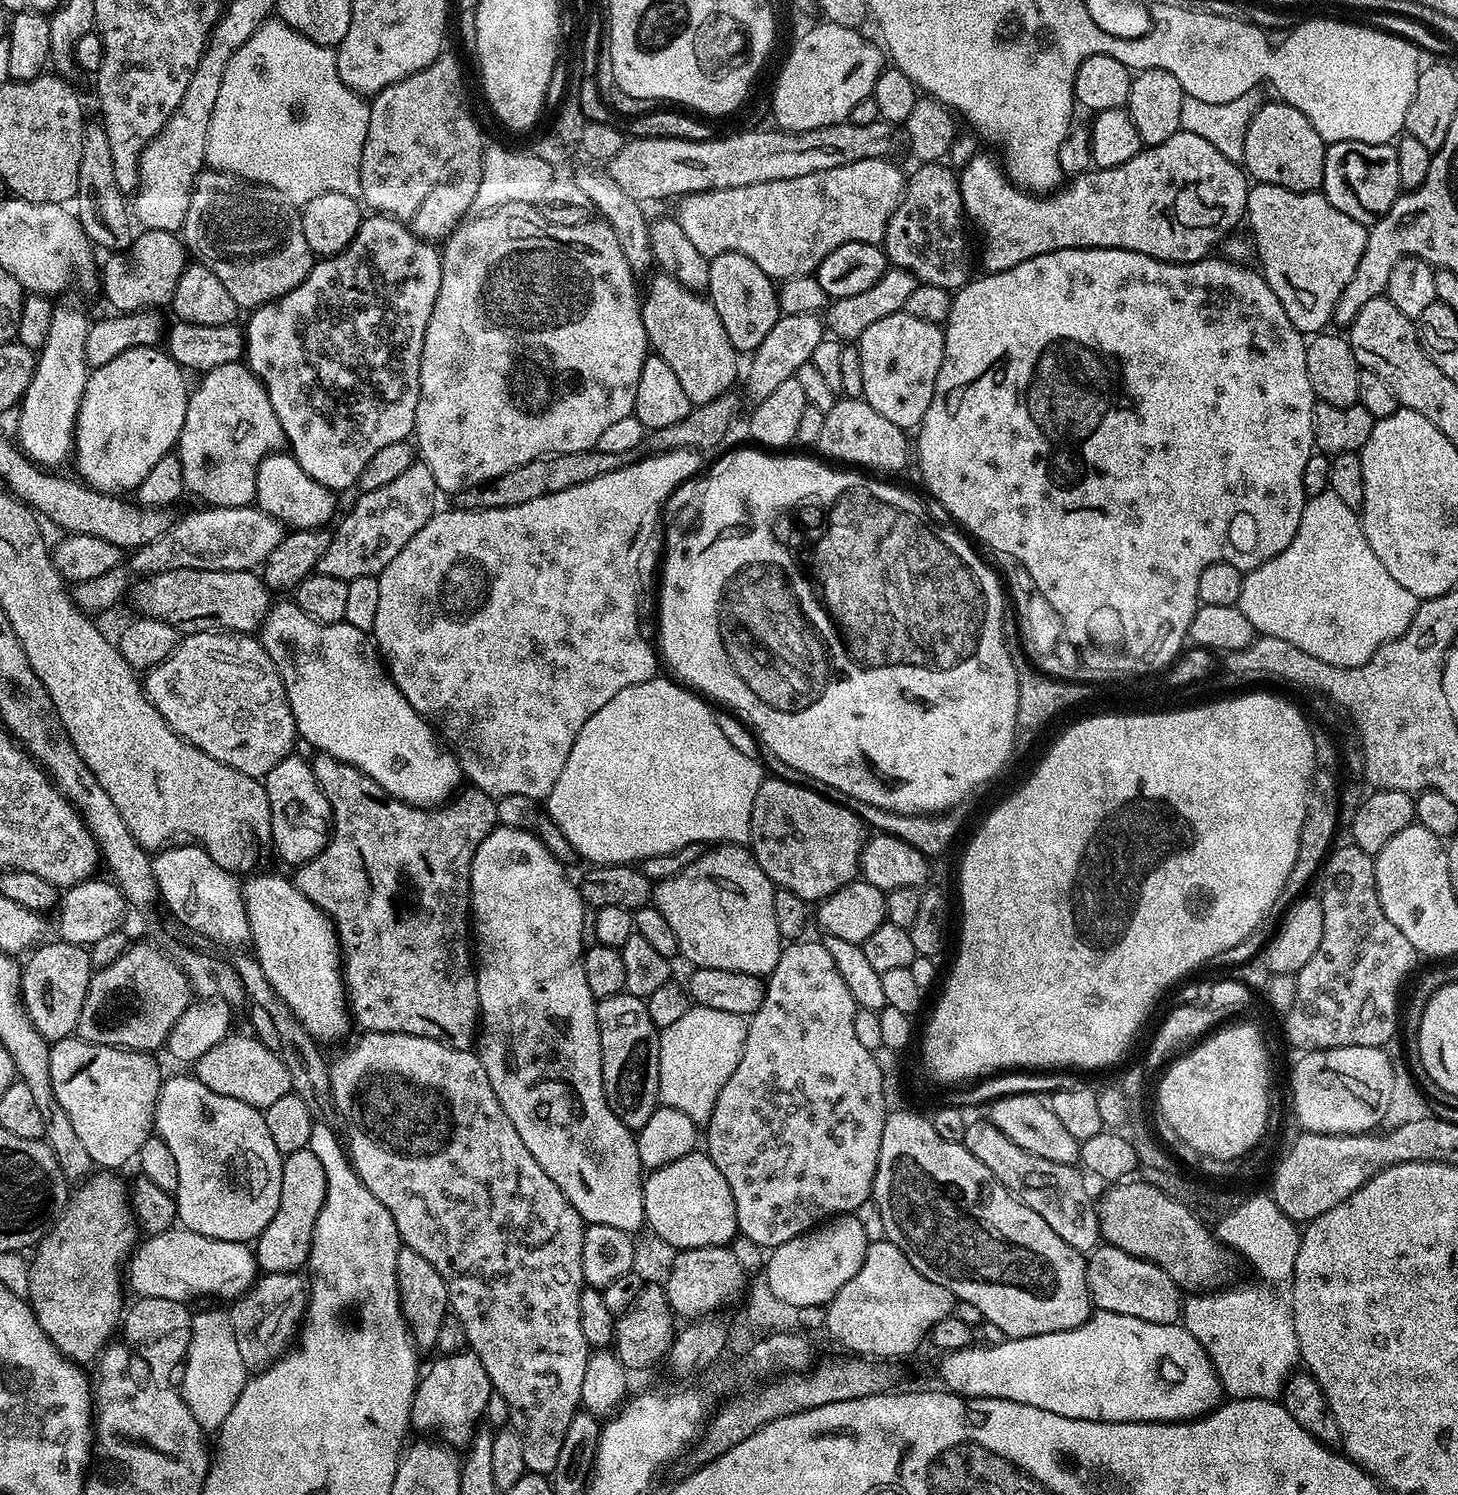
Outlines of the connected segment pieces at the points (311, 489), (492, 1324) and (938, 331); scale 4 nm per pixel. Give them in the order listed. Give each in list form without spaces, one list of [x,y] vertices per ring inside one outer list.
[[[277,450],[267,456],[256,471],[256,499],[254,504],[267,515],[292,530],[320,530],[336,512],[337,493],[322,486],[287,451]]]
[[[365,1031],[363,1035],[361,1040],[354,1041],[349,1048],[342,1049],[336,1057],[331,1058],[328,1065],[332,1106],[338,1120],[340,1116],[344,1123],[342,1136],[346,1141],[346,1153],[352,1161],[352,1168],[366,1190],[370,1190],[370,1194],[374,1194],[374,1198],[378,1198],[378,1202],[390,1210],[403,1247],[418,1250],[418,1254],[422,1254],[422,1258],[426,1258],[426,1262],[430,1262],[430,1266],[442,1274],[442,1282],[446,1282],[448,1291],[448,1307],[465,1331],[467,1347],[476,1355],[478,1362],[486,1366],[486,1374],[490,1374],[494,1391],[506,1398],[509,1425],[519,1436],[526,1470],[551,1475],[557,1465],[558,1453],[570,1420],[581,1407],[582,1378],[586,1378],[586,1362],[590,1355],[586,1338],[582,1338],[582,1326],[578,1322],[580,1291],[586,1286],[582,1272],[584,1219],[578,1210],[574,1210],[574,1206],[570,1206],[566,1194],[558,1190],[546,1170],[534,1162],[534,1154],[526,1150],[522,1138],[518,1138],[518,1130],[514,1130],[514,1122],[506,1118],[506,1110],[502,1110],[502,1102],[498,1102],[498,1094],[494,1094],[494,1086],[490,1086],[490,1078],[486,1078],[486,1070],[475,1051],[452,1048],[434,1038],[401,1032]]]
[[[895,312],[890,318],[881,318],[874,326],[867,328],[858,341],[862,358],[862,397],[882,418],[894,422],[894,426],[905,430],[919,429],[924,423],[924,415],[930,406],[930,398],[934,398],[934,382],[938,382],[938,370],[942,370],[944,357],[944,329],[939,324],[922,322],[922,318],[914,318],[910,314]]]

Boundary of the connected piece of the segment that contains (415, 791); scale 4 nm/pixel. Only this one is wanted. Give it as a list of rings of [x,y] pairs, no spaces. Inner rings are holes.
[[[288,599],[269,607],[260,623],[258,639],[284,683],[284,697],[288,699],[292,717],[296,720],[299,739],[310,742],[317,753],[354,766],[378,782],[388,795],[417,807],[438,806],[461,787],[462,773],[455,752],[396,689],[379,651],[362,630],[343,622],[320,624]]]

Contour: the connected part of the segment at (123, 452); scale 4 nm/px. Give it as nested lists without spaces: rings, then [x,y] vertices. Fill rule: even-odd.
[[[159,347],[128,349],[101,368],[89,371],[74,437],[74,464],[76,460],[83,483],[105,494],[124,494],[127,488],[135,490],[142,478],[150,474],[150,466],[177,447],[190,395],[190,384],[184,381],[184,376],[185,369]]]

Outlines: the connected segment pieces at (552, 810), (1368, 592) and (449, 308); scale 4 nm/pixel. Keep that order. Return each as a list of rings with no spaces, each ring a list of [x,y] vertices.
[[[653,678],[646,682],[638,682],[634,686],[626,686],[626,690],[618,690],[602,710],[598,710],[582,726],[582,730],[574,738],[574,746],[570,746],[570,756],[566,758],[566,766],[562,766],[562,774],[558,774],[558,782],[550,790],[546,798],[548,816],[556,823],[558,831],[564,835],[564,840],[592,866],[601,864],[630,864],[635,865],[642,860],[658,858],[683,848],[700,846],[715,846],[717,844],[742,844],[749,843],[748,831],[750,830],[750,810],[754,810],[754,798],[758,795],[758,786],[766,778],[766,769],[756,756],[747,756],[738,750],[722,734],[718,727],[716,712],[708,709],[709,705],[695,691],[681,686],[675,679],[660,680]]]
[[[1329,490],[1305,499],[1302,522],[1298,526],[1298,534],[1294,534],[1290,546],[1286,546],[1284,552],[1279,552],[1277,556],[1270,558],[1262,566],[1251,569],[1245,575],[1238,607],[1242,610],[1242,614],[1246,614],[1246,618],[1250,618],[1250,626],[1259,635],[1282,638],[1282,642],[1290,642],[1290,646],[1298,646],[1298,650],[1303,650],[1305,654],[1318,658],[1318,662],[1326,662],[1330,666],[1338,666],[1339,668],[1353,668],[1365,664],[1386,642],[1398,638],[1406,631],[1416,613],[1417,603],[1416,596],[1410,594],[1410,590],[1406,590],[1406,586],[1399,584],[1387,572],[1386,566],[1382,566],[1382,562],[1378,562],[1378,554],[1374,554],[1374,550],[1370,550],[1370,542],[1366,542],[1366,534],[1360,525],[1357,509],[1346,506],[1346,502],[1342,502],[1342,498],[1338,498],[1338,494]]]
[[[510,202],[506,206],[498,206],[492,212],[476,214],[471,218],[465,219],[460,227],[455,228],[452,235],[443,241],[440,261],[442,262],[442,282],[438,286],[438,298],[434,302],[434,310],[430,314],[430,322],[426,326],[426,338],[422,342],[420,397],[418,398],[416,417],[414,418],[414,444],[418,449],[419,459],[430,470],[430,474],[434,474],[434,482],[441,493],[449,492],[449,494],[455,494],[464,488],[486,482],[490,478],[498,478],[498,474],[506,474],[506,470],[514,470],[514,466],[522,466],[539,456],[587,452],[595,449],[598,437],[610,425],[614,422],[619,422],[621,418],[633,415],[636,406],[636,395],[638,394],[638,377],[642,375],[642,366],[650,354],[650,345],[646,334],[646,326],[642,326],[641,301],[638,299],[638,288],[636,292],[635,281],[637,279],[634,277],[631,268],[628,267],[626,258],[623,257],[622,249],[618,244],[618,238],[615,237],[614,230],[607,222],[600,218],[592,218],[587,222],[571,224],[570,226],[554,226],[554,222],[546,222],[546,218],[542,218],[542,214],[531,203]]]

